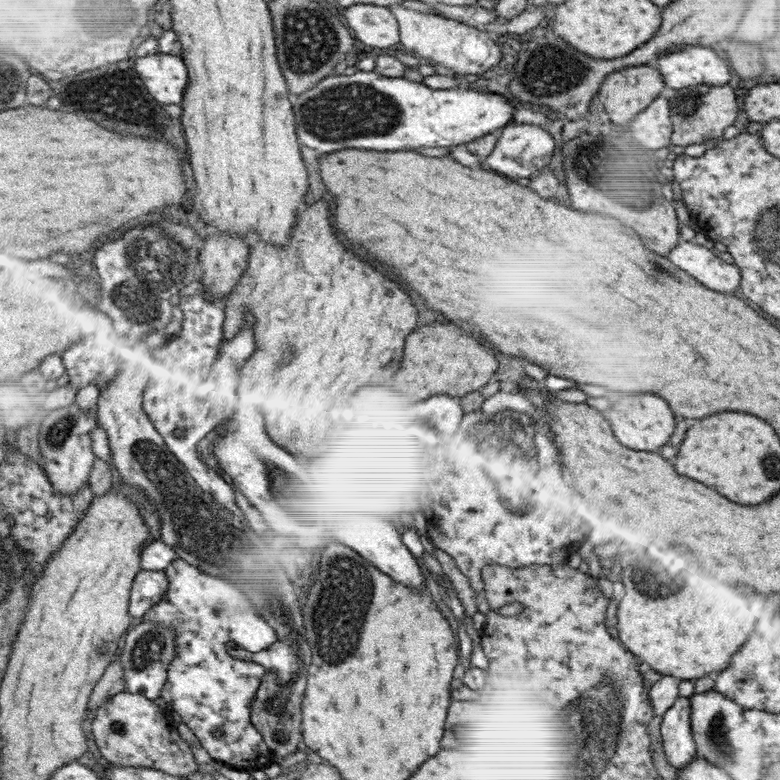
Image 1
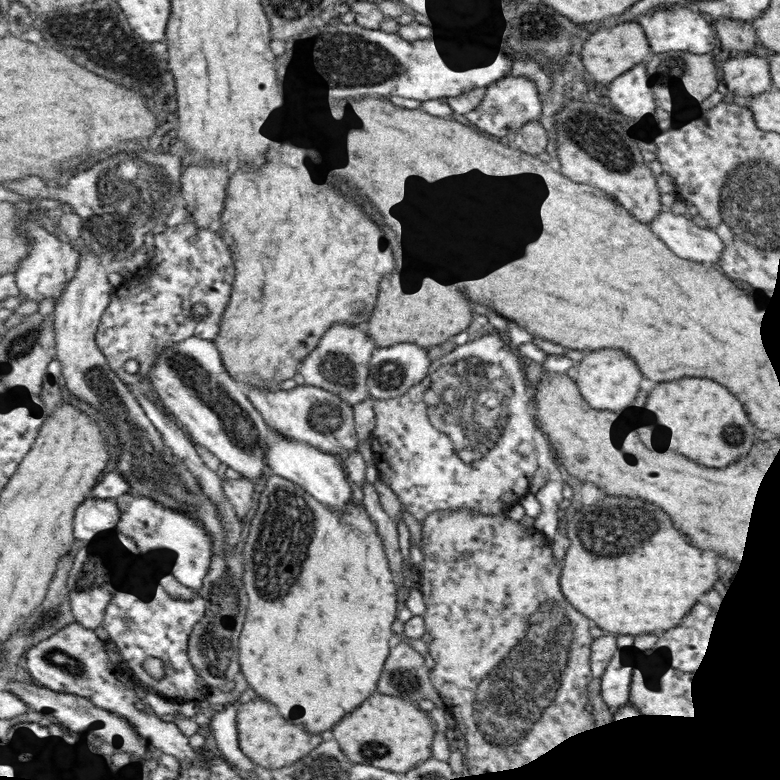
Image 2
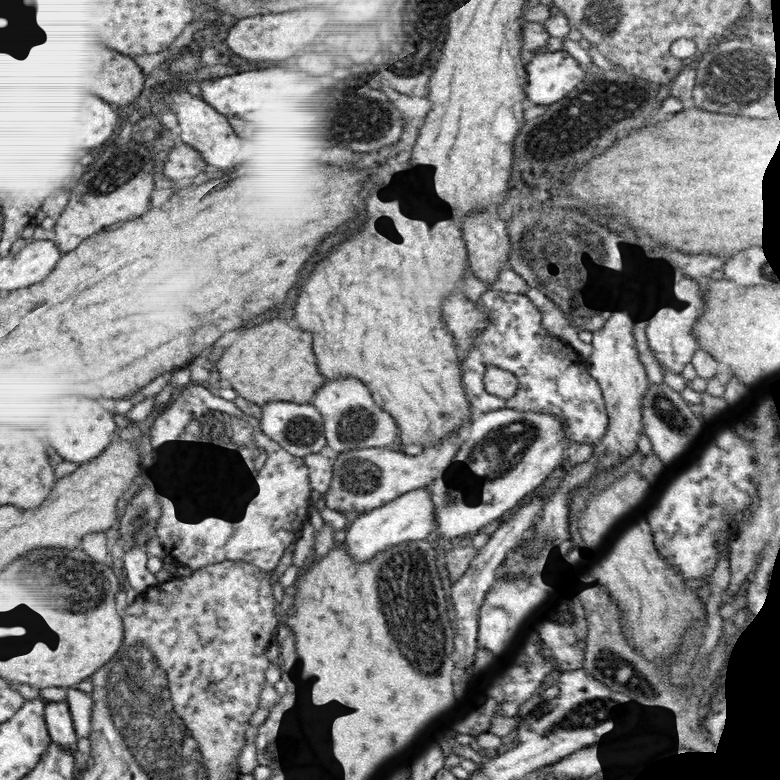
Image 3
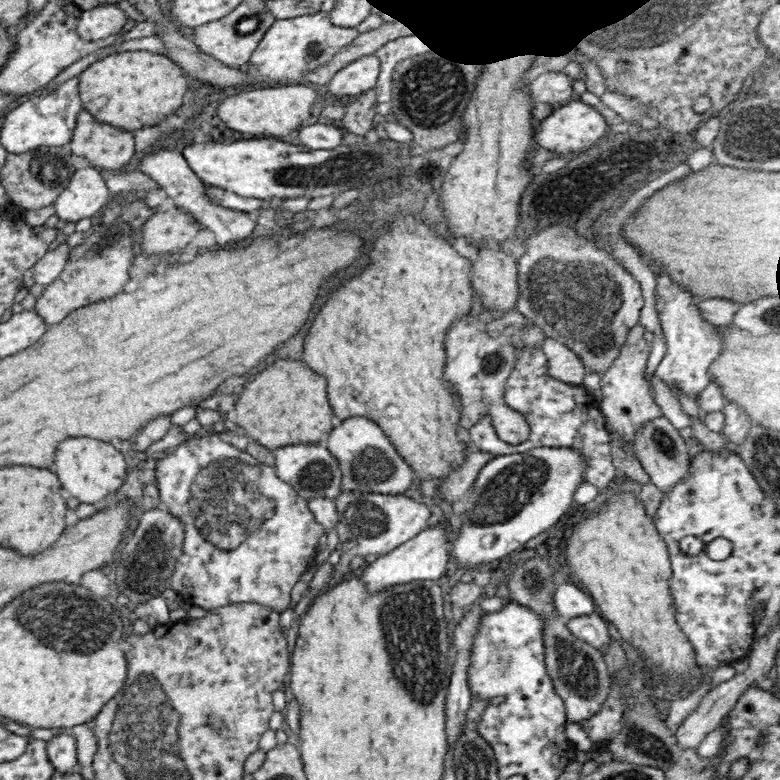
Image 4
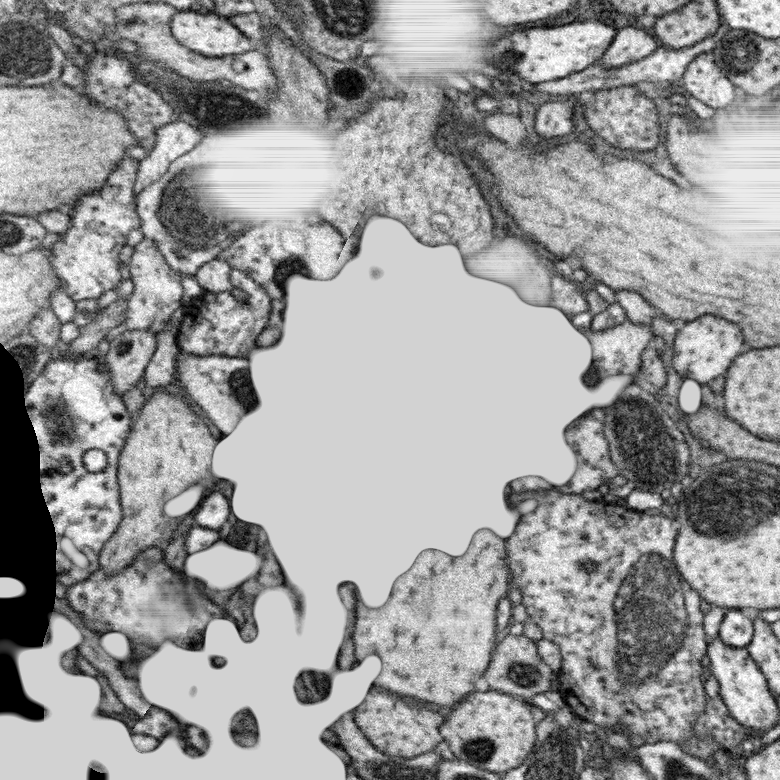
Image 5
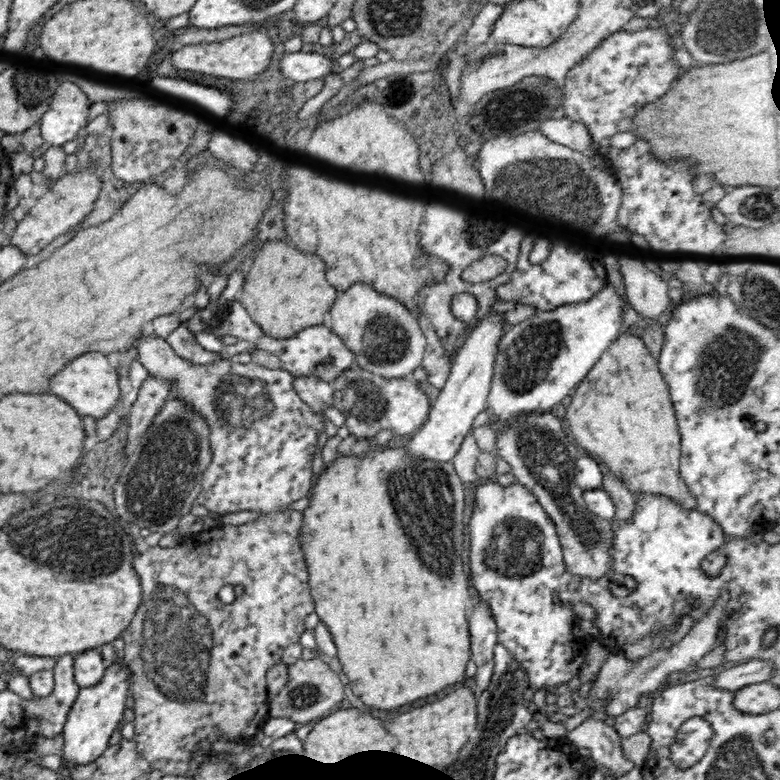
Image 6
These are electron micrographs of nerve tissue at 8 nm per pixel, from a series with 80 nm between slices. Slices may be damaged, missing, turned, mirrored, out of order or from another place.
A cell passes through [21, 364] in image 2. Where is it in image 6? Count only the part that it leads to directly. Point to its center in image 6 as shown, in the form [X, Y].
[648, 296]

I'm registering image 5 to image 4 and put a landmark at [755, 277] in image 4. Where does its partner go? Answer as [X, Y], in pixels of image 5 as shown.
[25, 192]

